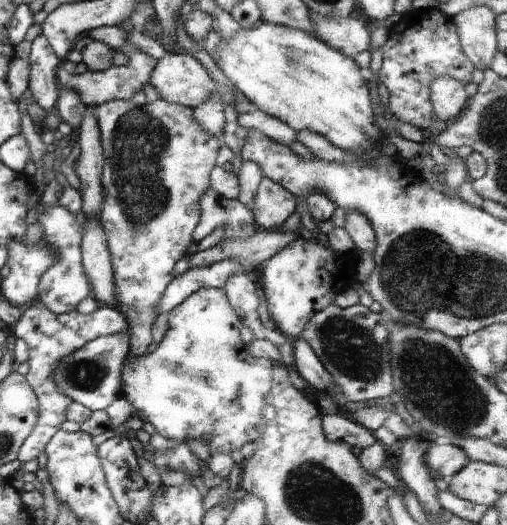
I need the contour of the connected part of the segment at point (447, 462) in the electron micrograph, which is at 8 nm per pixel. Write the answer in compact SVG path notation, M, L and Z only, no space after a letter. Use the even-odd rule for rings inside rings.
M431 443L426 454L429 470L434 477L450 479L456 472L469 464L469 457L456 444L438 445Z

